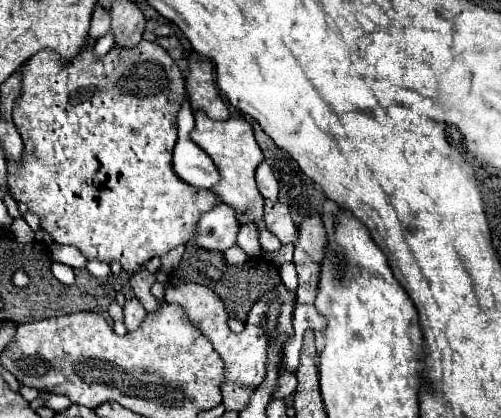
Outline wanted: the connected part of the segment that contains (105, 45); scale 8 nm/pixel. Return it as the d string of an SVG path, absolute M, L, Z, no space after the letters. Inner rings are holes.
M108 31L104 37L100 37L100 39L94 43L94 53L96 53L98 57L102 57L102 55L106 55L106 53L112 49L112 45L114 45L114 33Z

